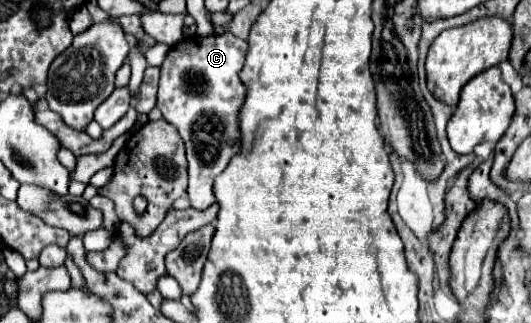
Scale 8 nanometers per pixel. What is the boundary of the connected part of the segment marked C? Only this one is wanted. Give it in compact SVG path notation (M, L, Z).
M233 33L223 35L209 35L209 37L189 37L169 49L163 65L161 65L161 81L159 81L159 95L157 107L163 113L163 119L175 125L179 131L189 161L189 189L187 195L191 199L191 207L207 209L215 203L213 181L215 177L227 167L227 163L239 155L241 151L241 131L239 131L239 111L245 101L247 87L241 81L241 67L245 65L245 55L249 51L247 41L237 39Z

